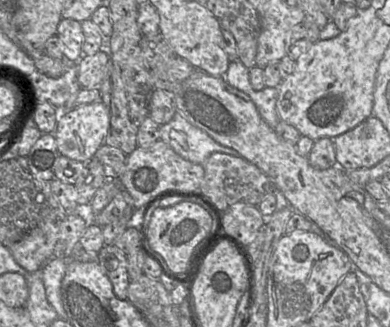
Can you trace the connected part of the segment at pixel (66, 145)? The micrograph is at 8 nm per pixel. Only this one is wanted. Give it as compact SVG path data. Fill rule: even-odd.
M99 100L60 111L52 134L60 155L88 162L105 143L109 129L109 108Z

